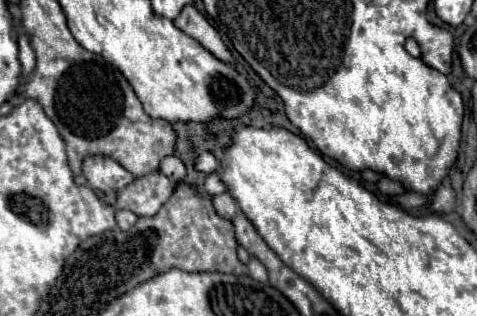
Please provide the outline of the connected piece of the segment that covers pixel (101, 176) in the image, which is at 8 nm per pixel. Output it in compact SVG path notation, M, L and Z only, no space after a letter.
M85 157L83 161L83 177L95 191L121 191L135 181L133 173L129 173L121 163L113 161L113 157Z

